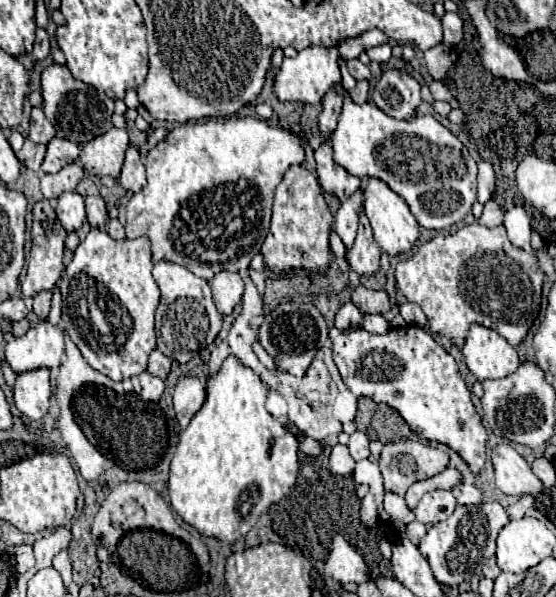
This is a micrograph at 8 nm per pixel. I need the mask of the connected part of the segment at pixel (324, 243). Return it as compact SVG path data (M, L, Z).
M291 166L275 192L271 228L261 248L265 266L273 272L283 272L291 268L307 268L307 270L329 268L331 264L329 230L333 226L335 218L329 206L325 204L317 178L303 166Z

